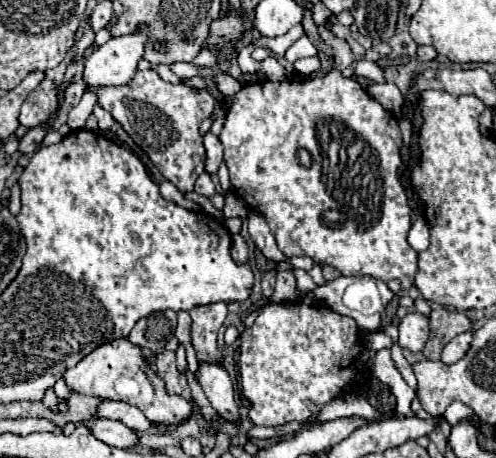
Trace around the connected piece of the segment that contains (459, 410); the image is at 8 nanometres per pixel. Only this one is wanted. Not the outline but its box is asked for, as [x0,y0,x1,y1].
[445,402,473,424]

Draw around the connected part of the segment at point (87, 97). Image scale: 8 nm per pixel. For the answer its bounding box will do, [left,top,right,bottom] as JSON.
[67,91,97,131]

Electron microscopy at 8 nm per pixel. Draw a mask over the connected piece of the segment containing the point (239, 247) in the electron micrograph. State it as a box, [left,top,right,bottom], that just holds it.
[231,234,249,262]

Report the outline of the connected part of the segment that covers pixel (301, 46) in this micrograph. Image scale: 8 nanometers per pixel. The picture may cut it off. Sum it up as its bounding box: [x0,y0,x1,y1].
[285,36,317,62]

